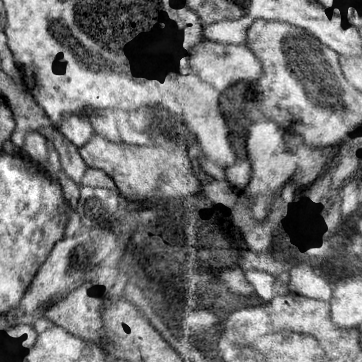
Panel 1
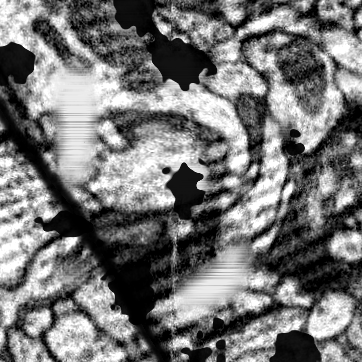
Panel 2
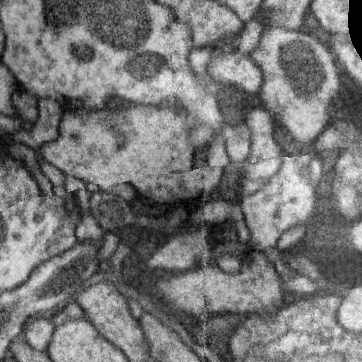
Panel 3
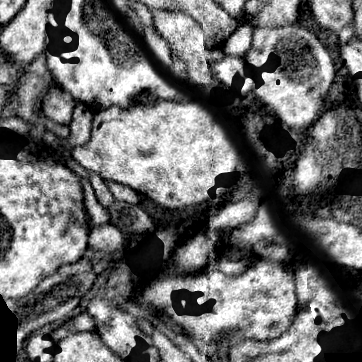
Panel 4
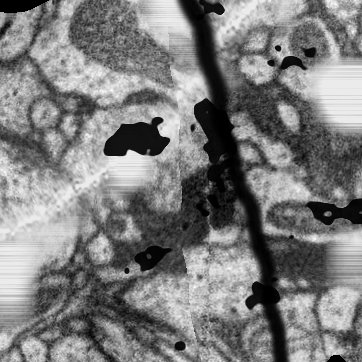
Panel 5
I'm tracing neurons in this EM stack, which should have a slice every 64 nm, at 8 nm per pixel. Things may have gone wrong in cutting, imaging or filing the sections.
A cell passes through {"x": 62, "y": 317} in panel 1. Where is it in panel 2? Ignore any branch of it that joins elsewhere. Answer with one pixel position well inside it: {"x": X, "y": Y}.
{"x": 105, "y": 300}

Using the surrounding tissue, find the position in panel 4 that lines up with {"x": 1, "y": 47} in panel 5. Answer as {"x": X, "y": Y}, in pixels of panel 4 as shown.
{"x": 16, "y": 25}

